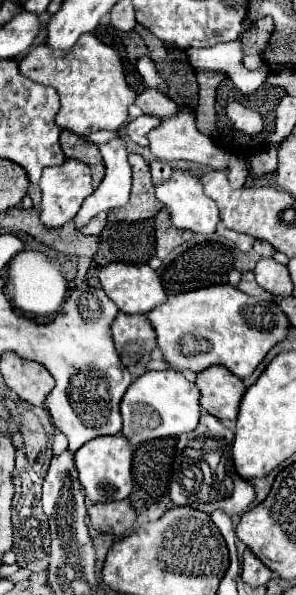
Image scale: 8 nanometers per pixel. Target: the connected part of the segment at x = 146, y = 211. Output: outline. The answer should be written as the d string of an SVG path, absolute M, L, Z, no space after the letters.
M130 155L128 157L134 173L132 181L132 195L130 201L114 211L108 212L109 222L135 222L154 217L164 205L154 197L154 183L152 175L148 171L148 161L142 155Z

